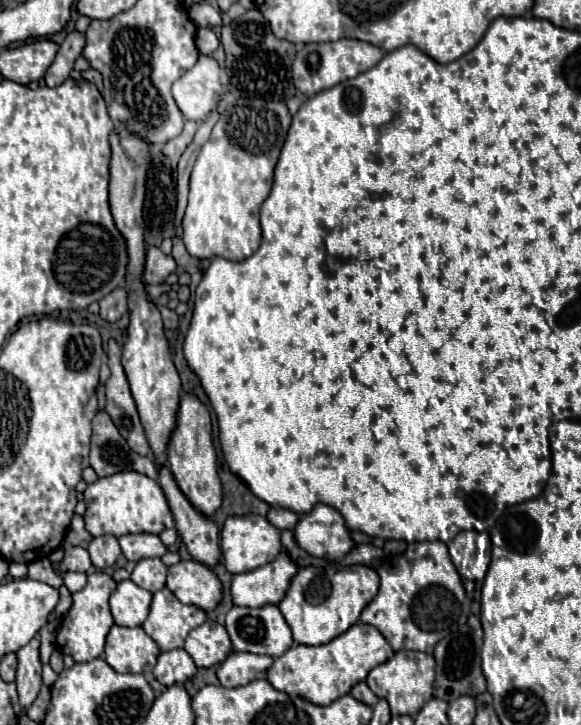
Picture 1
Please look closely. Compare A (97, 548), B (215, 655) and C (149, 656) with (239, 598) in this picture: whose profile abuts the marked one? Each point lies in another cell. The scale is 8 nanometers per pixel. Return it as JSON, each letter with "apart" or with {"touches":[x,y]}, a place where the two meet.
{"A":"apart","B":"apart","C":"apart"}

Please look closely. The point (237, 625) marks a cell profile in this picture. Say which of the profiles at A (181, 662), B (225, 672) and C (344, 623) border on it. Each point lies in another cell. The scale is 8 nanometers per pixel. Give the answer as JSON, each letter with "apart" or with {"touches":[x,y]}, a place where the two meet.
{"A":"apart","B":{"touches":[254,653]},"C":{"touches":[286,622]}}

